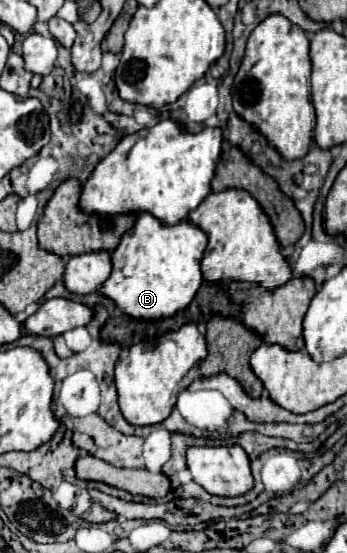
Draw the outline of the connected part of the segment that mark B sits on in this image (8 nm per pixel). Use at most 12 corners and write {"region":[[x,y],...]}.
{"region":[[138,214],[98,294],[172,318],[202,284],[206,234]]}

